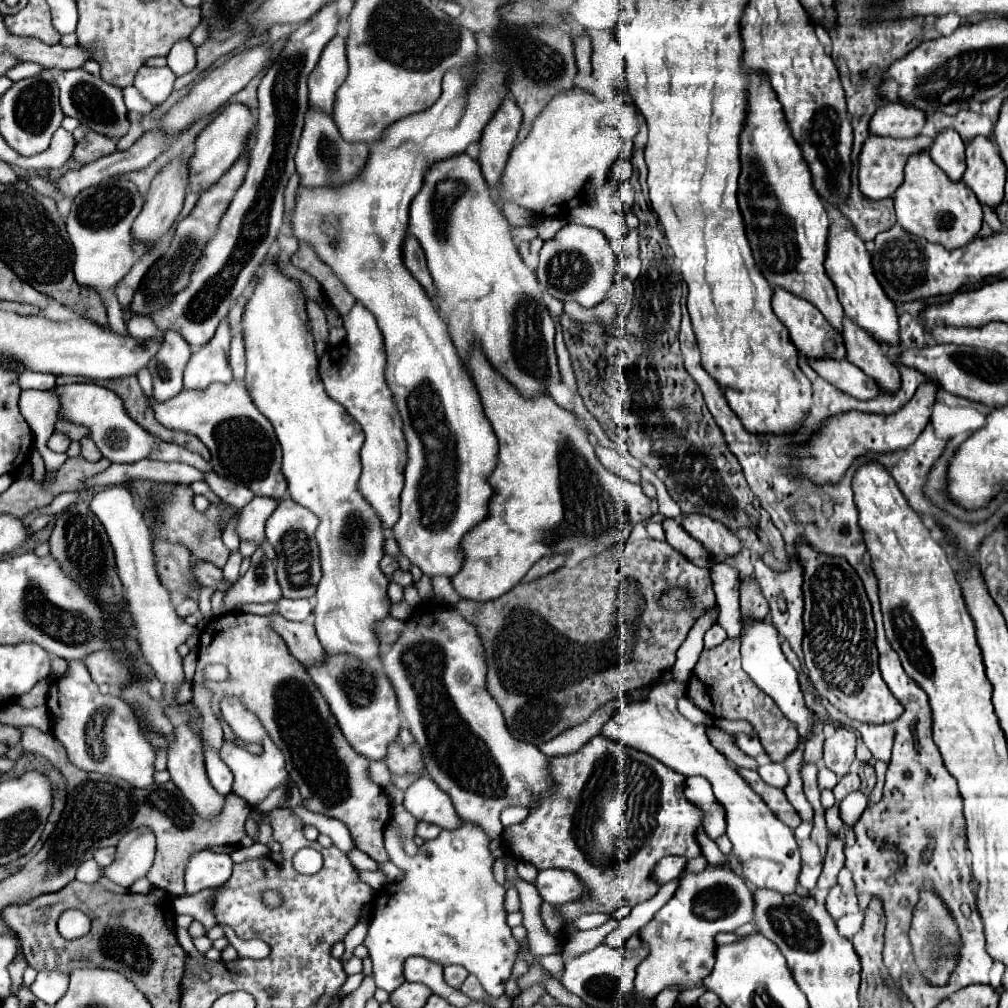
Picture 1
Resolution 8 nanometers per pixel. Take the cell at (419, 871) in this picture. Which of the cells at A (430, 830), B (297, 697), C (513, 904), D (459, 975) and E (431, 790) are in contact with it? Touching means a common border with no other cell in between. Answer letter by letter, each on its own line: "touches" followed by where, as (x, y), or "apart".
A: touches (435, 837)
B: touches (383, 841)
C: touches (504, 900)
D: touches (459, 966)
E: touches (453, 828)

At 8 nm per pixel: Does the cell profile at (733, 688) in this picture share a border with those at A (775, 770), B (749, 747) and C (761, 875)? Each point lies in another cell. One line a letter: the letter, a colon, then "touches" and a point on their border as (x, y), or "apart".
A: touches (773, 761)
B: touches (763, 747)
C: touches (697, 659)

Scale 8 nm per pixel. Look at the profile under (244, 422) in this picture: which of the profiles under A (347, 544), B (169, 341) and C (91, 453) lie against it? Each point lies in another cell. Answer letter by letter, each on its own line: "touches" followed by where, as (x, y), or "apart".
A: touches (274, 434)
B: touches (152, 389)
C: apart

